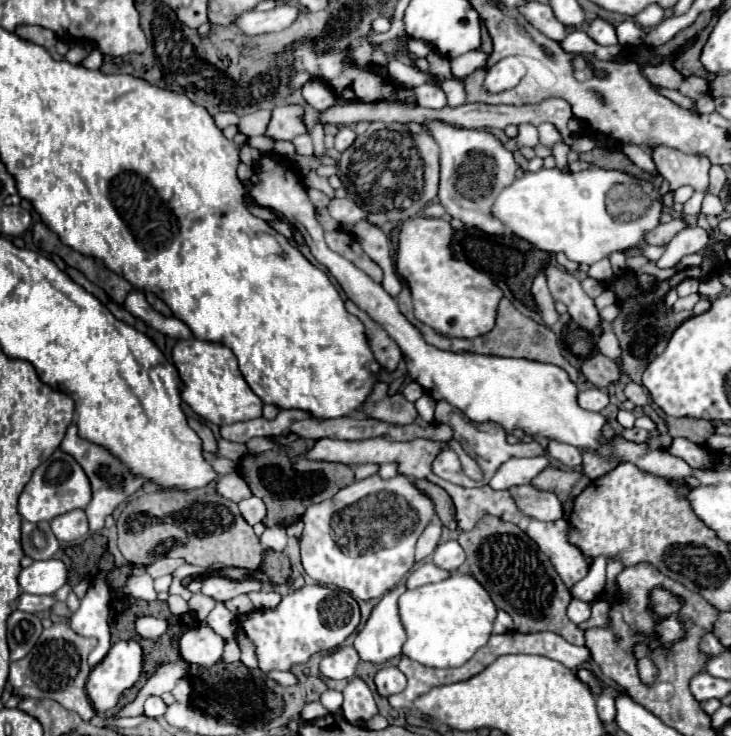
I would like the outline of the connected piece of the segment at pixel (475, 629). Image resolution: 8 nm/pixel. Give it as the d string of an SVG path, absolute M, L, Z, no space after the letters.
M453 573L439 583L405 591L399 597L399 613L407 631L403 655L427 667L461 667L487 645L497 609L475 577Z

